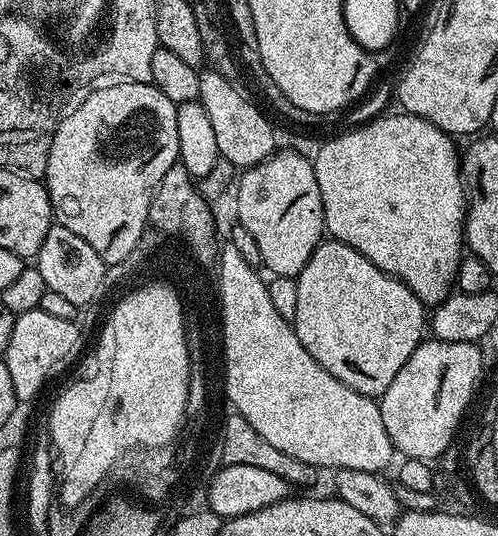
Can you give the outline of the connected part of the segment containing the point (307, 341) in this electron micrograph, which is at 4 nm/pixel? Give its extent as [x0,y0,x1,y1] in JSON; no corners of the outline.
[290,240,426,396]

